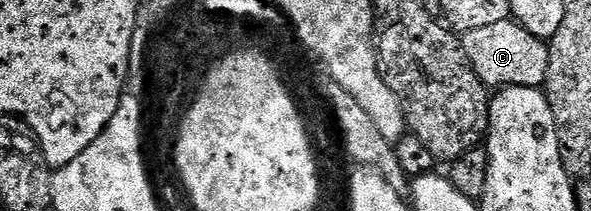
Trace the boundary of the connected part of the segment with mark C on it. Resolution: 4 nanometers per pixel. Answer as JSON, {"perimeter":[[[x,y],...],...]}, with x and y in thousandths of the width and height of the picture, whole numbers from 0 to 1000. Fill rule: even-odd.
{"perimeter":[[[865,90],[832,109],[827,128],[805,128],[805,147],[787,156],[780,199],[809,370],[824,412],[871,403],[909,422],[922,408],[931,318],[931,218],[875,100]]]}

